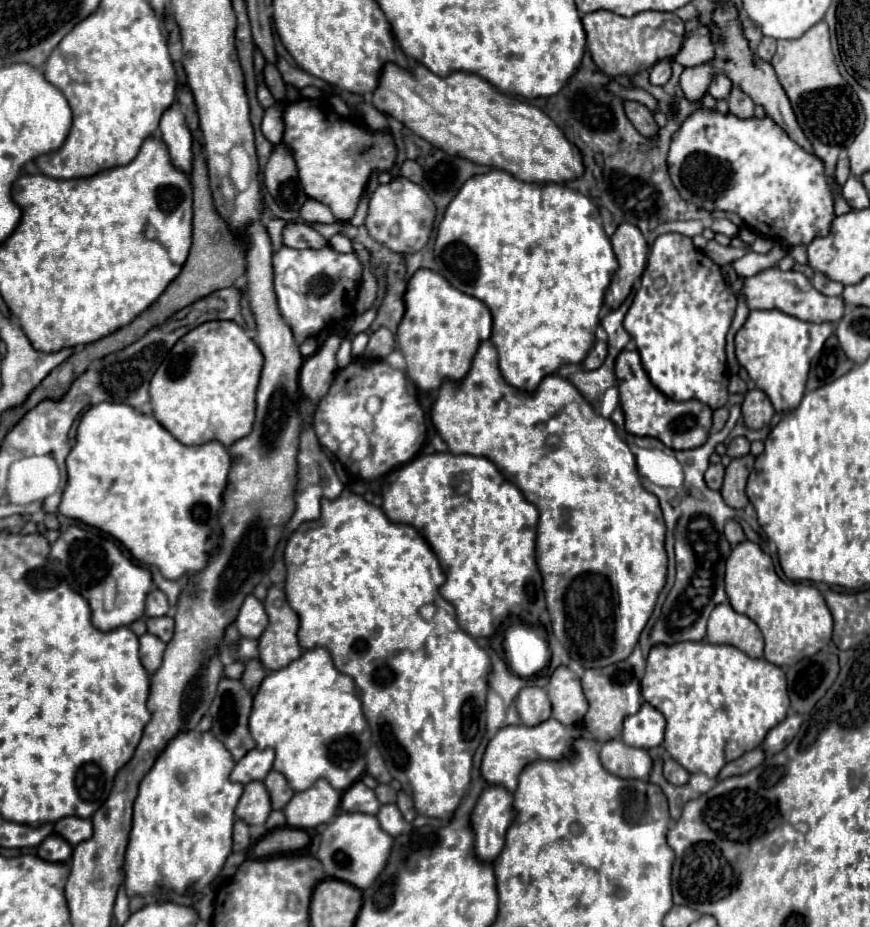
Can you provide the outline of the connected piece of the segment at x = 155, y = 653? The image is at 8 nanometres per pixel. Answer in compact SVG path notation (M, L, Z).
M144 633L144 635L140 637L140 659L142 659L144 669L146 669L150 675L160 667L164 649L166 649L166 643L158 641L158 637L154 637L154 635L150 635L150 633Z

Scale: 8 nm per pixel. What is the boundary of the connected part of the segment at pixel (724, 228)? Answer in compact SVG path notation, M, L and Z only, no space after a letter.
M714 219L712 221L712 231L714 233L724 233L728 237L736 237L738 235L738 227L730 219Z

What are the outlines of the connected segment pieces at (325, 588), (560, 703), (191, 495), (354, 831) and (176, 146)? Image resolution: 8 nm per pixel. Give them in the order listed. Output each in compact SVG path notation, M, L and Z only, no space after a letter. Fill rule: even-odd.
M344 491L338 499L324 499L322 501L322 515L316 521L302 523L292 535L288 537L286 551L284 551L284 563L286 563L286 599L294 613L298 615L298 643L302 649L314 649L318 645L326 647L332 653L334 665L340 673L346 673L354 679L358 697L362 701L362 709L368 721L368 727L372 731L372 741L384 753L386 767L394 779L402 783L402 789L414 799L414 807L420 815L436 817L436 819L450 819L450 815L456 811L458 803L462 801L468 785L470 785L470 773L472 773L472 757L474 751L480 745L480 739L484 735L484 707L486 707L486 691L488 691L488 673L490 673L490 657L488 653L476 645L476 641L458 627L456 623L456 611L454 607L440 597L440 585L444 583L444 571L434 557L430 545L426 539L406 523L392 523L382 509L370 505L364 501L364 497Z
M558 667L546 691L552 701L552 717L562 725L576 725L586 715L586 699L580 687L580 679L568 667Z
M98 403L82 415L76 445L66 457L66 467L68 485L60 503L60 513L64 517L110 533L134 559L156 565L166 579L180 579L206 567L212 533L218 529L220 495L230 471L230 457L222 443L208 441L186 447L152 415L138 413L126 403Z
M338 813L322 831L322 843L316 857L324 865L324 873L332 879L366 889L382 873L388 863L394 839L380 827L376 815L366 813Z
M174 101L160 117L160 135L170 149L170 157L178 169L192 173L192 133L184 121L178 101Z

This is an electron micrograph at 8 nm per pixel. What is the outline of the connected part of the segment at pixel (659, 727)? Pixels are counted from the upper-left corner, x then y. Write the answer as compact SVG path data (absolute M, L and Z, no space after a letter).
M642 703L636 715L626 717L622 741L626 741L626 745L634 745L640 749L652 749L664 741L664 727L666 721L662 713L652 705Z

